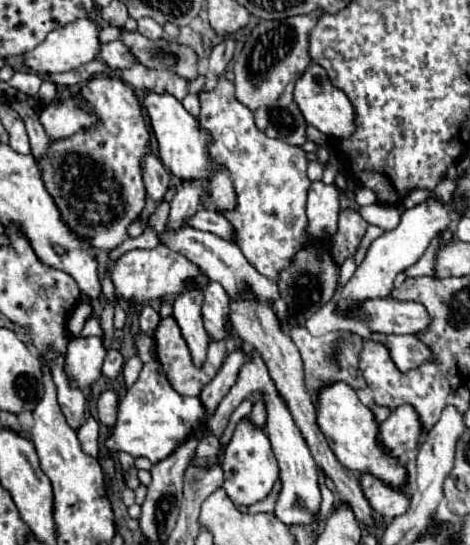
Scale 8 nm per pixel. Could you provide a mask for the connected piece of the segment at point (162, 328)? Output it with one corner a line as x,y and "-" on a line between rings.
173,316
163,318
157,332
155,332
155,350
157,350
157,360
159,364
165,368
165,376
169,376
171,386
181,394
181,396
199,396
203,386
213,380
213,376
217,374
217,370
221,368
223,360
227,358
227,346
225,340
211,340
209,344
213,344
213,350
207,350
207,360
201,368
197,368
189,356
189,346
185,344
185,338
181,336
181,328
179,324
173,320

